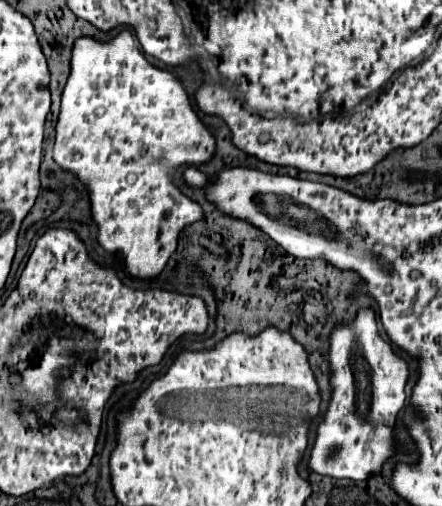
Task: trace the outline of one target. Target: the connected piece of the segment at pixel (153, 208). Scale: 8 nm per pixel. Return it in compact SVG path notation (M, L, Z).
M122 31L110 43L88 37L76 39L70 77L62 91L54 161L86 181L92 199L92 219L98 223L98 243L110 253L122 251L130 275L140 279L158 275L176 251L182 227L202 217L202 209L170 181L170 171L178 165L202 165L212 157L212 151L214 137L200 123L182 83L170 71L144 61L130 31Z

